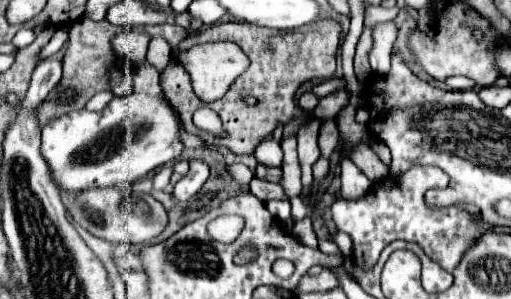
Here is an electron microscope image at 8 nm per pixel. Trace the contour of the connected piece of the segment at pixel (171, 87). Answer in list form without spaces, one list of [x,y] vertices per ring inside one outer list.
[[[171,59],[171,63],[165,67],[165,71],[161,73],[161,89],[163,89],[163,95],[169,99],[169,103],[179,109],[181,113],[181,121],[185,125],[185,131],[187,133],[193,133],[197,137],[203,135],[201,129],[197,129],[191,121],[193,113],[201,107],[201,101],[197,99],[197,95],[193,93],[193,87],[191,87],[191,79],[189,75],[185,73],[183,65],[177,63],[175,59]]]

